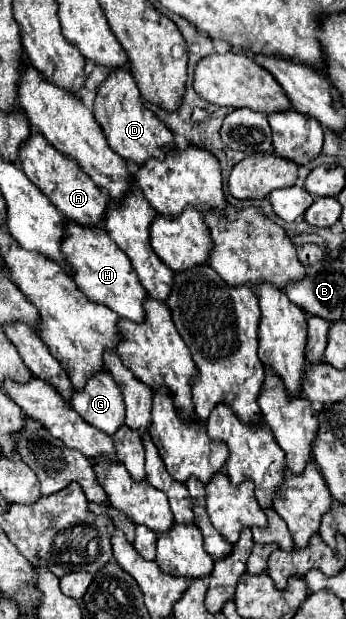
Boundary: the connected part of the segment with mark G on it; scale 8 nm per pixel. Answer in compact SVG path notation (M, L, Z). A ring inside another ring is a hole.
M101 371L101 375L89 379L89 383L81 391L73 387L71 407L89 425L107 435L113 435L125 421L123 395L109 371Z

